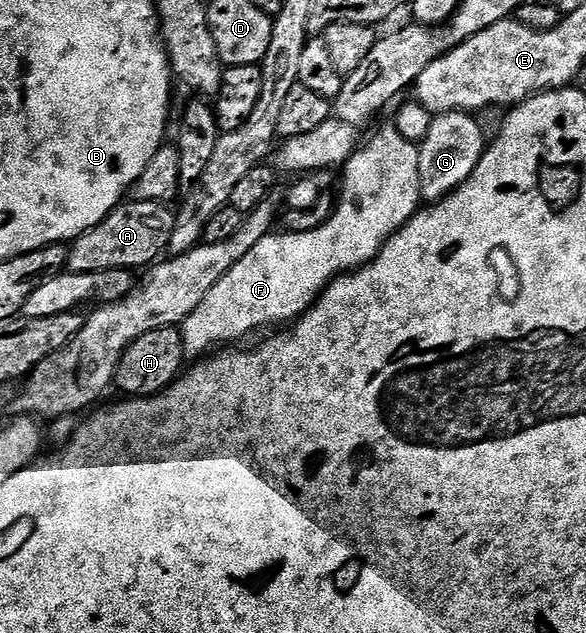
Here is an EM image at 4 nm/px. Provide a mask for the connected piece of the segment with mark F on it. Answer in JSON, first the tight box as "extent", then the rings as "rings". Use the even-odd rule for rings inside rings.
{"extent":[181,125,423,360],"rings":[[[394,125],[383,127],[367,144],[354,151],[341,168],[343,184],[337,190],[335,211],[332,212],[317,229],[309,229],[309,233],[272,233],[266,235],[209,293],[205,293],[205,301],[185,317],[181,325],[183,333],[183,349],[186,358],[198,360],[224,345],[235,345],[238,339],[259,331],[262,327],[279,329],[284,325],[294,324],[319,298],[320,293],[339,275],[349,271],[357,271],[369,261],[379,256],[382,249],[408,221],[420,210],[423,194],[421,193],[421,173],[419,172],[419,149],[411,143]]]}

